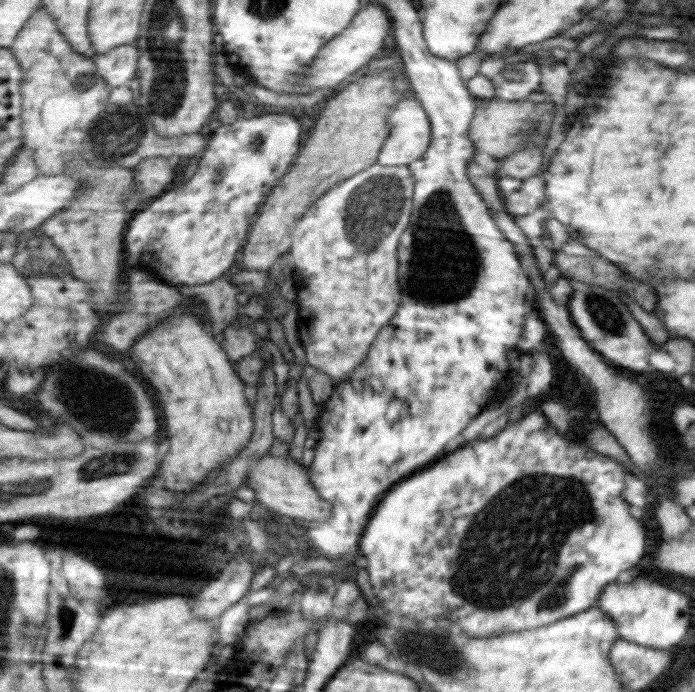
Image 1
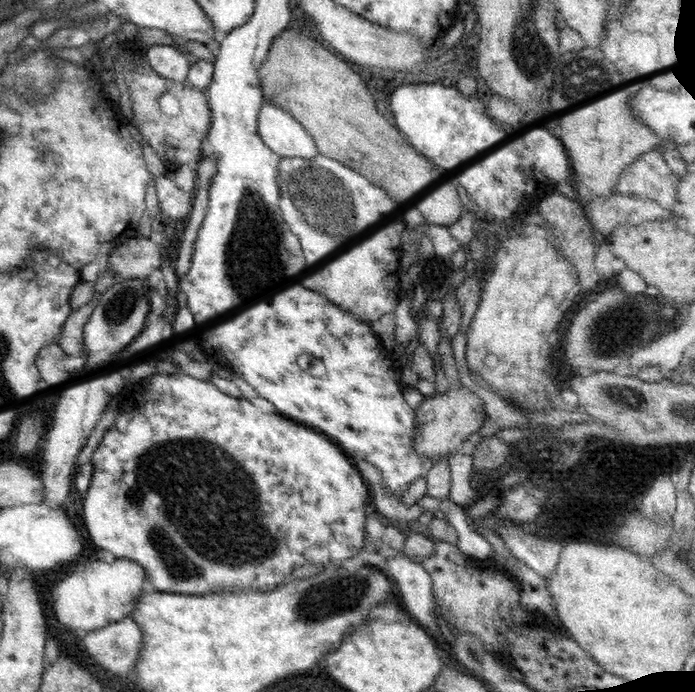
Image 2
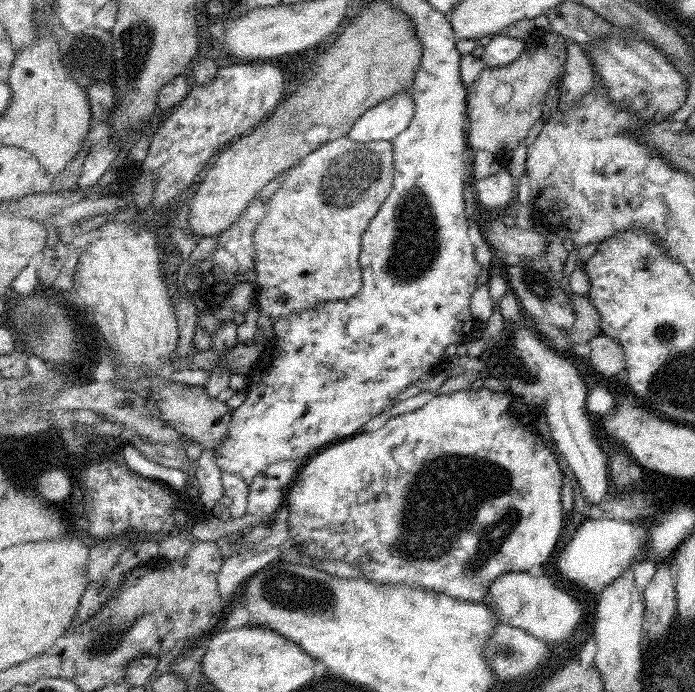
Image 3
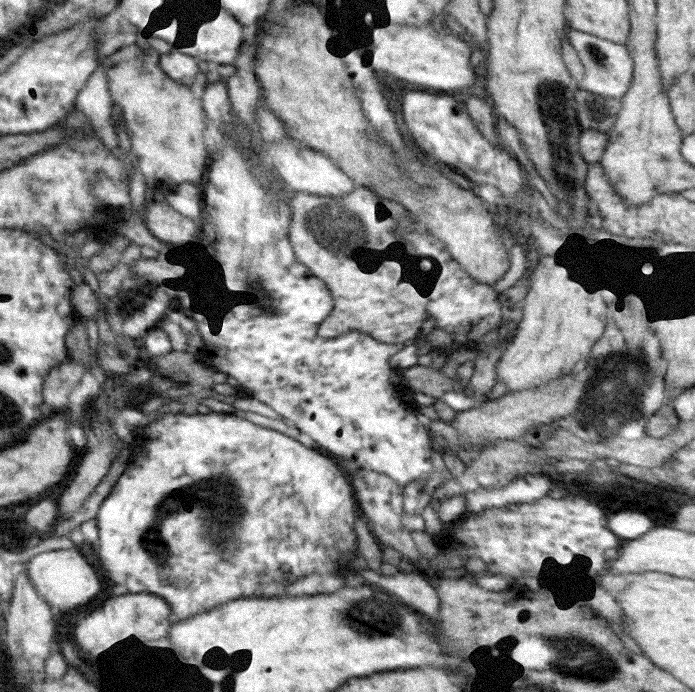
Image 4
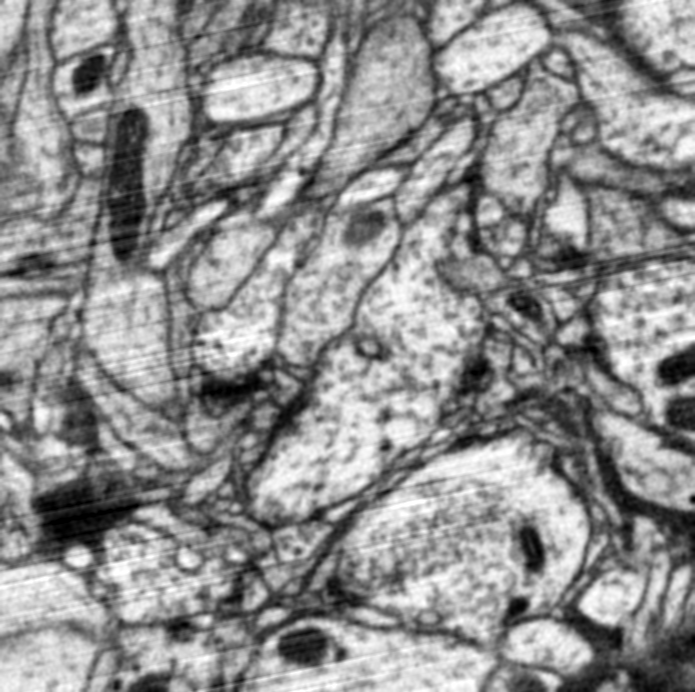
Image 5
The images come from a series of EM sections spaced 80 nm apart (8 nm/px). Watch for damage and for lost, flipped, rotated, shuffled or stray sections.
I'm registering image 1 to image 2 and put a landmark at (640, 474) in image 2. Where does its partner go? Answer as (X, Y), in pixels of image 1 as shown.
(94, 541)

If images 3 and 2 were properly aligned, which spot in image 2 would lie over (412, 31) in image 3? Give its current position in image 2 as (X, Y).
(262, 46)

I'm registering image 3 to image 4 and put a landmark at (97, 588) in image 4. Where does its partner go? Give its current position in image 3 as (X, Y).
(555, 565)

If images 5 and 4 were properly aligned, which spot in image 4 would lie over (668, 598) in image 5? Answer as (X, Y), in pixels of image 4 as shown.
(13, 582)

